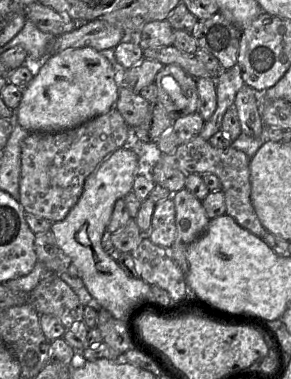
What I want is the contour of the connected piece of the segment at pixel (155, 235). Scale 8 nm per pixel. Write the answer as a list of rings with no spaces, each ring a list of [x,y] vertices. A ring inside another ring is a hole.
[[[172,196],[155,205],[146,236],[157,246],[170,248],[176,238],[175,205]]]

